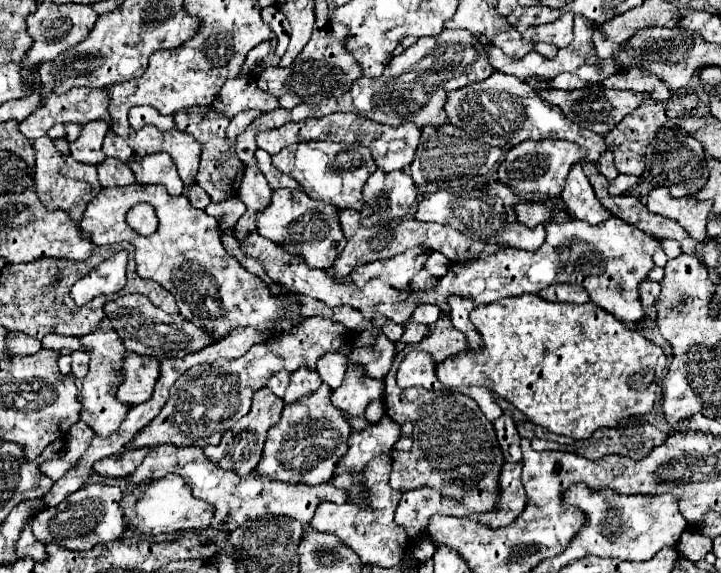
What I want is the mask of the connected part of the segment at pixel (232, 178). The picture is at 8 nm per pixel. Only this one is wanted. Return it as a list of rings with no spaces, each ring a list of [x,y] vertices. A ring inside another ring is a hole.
[[[193,107],[193,109],[183,109],[175,113],[177,117],[177,129],[191,133],[201,145],[203,145],[203,153],[201,153],[199,170],[197,173],[197,185],[201,189],[205,189],[205,193],[211,197],[211,201],[225,201],[229,197],[235,197],[243,179],[243,163],[239,161],[239,157],[235,155],[235,145],[233,141],[227,139],[225,129],[229,125],[229,117],[217,113],[213,107]]]

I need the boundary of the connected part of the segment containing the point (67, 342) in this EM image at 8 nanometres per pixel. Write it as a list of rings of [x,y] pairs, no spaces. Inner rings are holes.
[[[49,335],[49,337],[43,339],[43,349],[61,351],[63,347],[73,347],[73,351],[85,351],[85,347],[81,345],[81,341],[77,337],[57,337],[57,335]]]

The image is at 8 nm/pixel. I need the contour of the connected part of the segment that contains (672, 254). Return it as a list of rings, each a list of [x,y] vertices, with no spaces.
[[[657,236],[654,237],[661,242],[663,250],[669,259],[678,257],[681,254],[680,244],[677,241]]]

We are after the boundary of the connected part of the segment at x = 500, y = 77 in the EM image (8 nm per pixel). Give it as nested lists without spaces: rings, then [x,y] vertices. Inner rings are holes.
[[[493,71],[491,77],[487,77],[485,81],[447,93],[445,113],[447,113],[449,123],[463,129],[469,137],[481,139],[483,143],[495,145],[501,149],[511,149],[525,139],[537,139],[537,141],[539,139],[567,139],[587,149],[587,157],[585,157],[587,163],[595,163],[599,155],[607,151],[603,135],[591,133],[589,129],[581,131],[579,125],[575,125],[573,121],[569,123],[569,119],[563,117],[557,105],[549,105],[525,81],[513,75],[505,75],[501,71]]]

